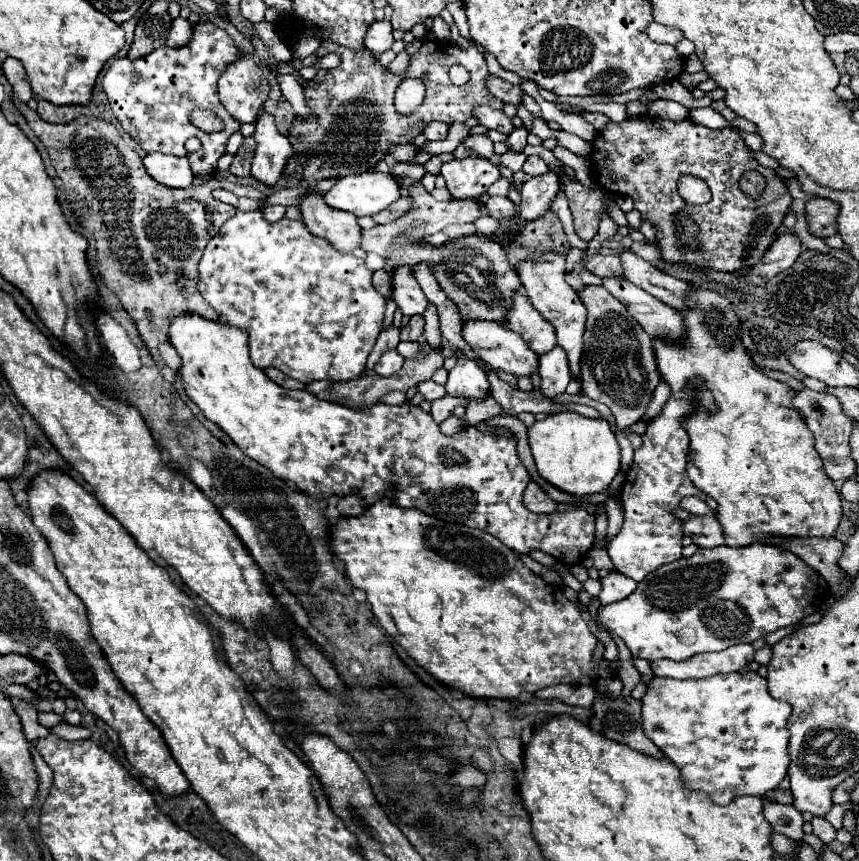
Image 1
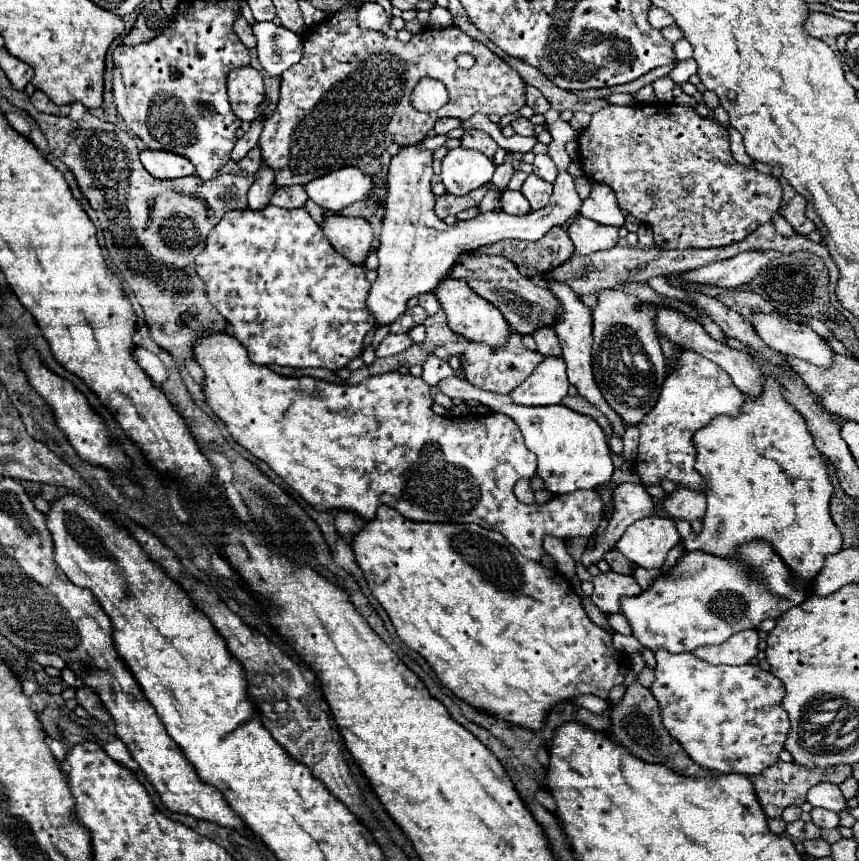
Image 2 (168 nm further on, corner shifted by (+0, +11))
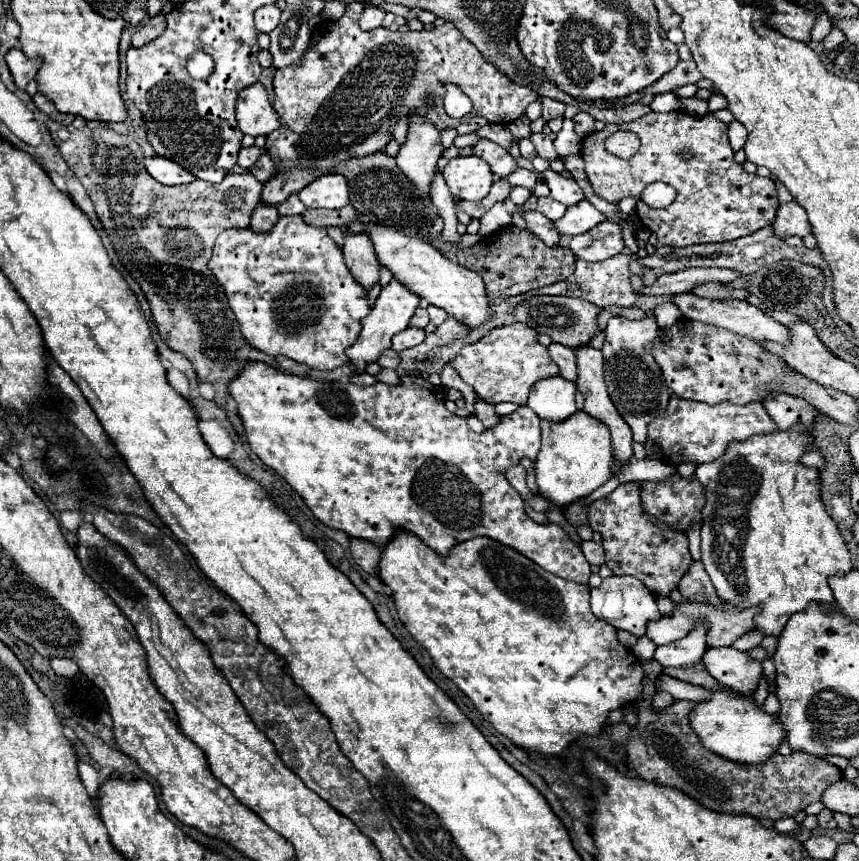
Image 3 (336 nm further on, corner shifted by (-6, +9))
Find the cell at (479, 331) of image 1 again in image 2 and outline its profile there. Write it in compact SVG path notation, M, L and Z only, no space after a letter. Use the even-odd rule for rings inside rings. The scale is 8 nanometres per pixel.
M446 279L434 289L434 293L442 309L446 311L448 325L454 333L466 337L468 341L490 345L492 349L504 347L506 339L510 339L512 329L510 325L506 325L506 319L502 317L502 313L498 313L498 309L494 309L494 305L490 305L488 301L482 301L482 297L478 297L462 279Z

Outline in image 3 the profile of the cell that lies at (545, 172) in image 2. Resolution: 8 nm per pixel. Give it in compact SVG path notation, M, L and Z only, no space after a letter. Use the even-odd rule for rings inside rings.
M544 171L538 173L538 183L536 183L536 197L552 197L566 207L572 207L574 203L584 199L582 189L576 185L572 177L564 177L556 171Z

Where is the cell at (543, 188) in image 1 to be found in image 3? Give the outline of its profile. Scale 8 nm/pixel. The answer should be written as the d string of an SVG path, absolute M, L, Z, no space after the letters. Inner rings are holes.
M540 197L540 199L538 199L538 211L540 211L542 215L546 215L550 221L556 221L556 219L560 219L560 217L564 215L566 207L564 207L562 203L554 201L554 199Z

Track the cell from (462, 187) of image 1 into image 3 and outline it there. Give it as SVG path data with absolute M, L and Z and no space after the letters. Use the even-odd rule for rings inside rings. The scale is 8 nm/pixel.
M476 155L456 157L448 161L442 175L452 197L464 199L464 201L484 199L494 183L494 175L488 163Z

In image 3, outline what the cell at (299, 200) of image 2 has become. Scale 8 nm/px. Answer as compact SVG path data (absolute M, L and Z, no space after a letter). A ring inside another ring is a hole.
M290 195L288 201L284 201L284 203L278 205L280 215L300 215L304 209L306 209L306 207L300 203L298 195Z

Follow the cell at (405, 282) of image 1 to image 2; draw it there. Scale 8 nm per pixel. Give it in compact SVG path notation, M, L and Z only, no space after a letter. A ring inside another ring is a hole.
M422 293L422 295L418 295L418 303L426 309L428 315L434 315L440 309L438 299L434 297L434 293Z

